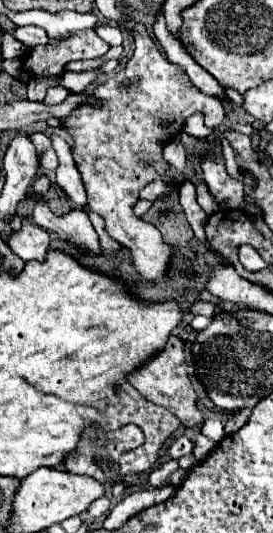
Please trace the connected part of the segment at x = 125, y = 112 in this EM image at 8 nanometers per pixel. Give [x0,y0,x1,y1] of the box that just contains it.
[60,23,224,279]

